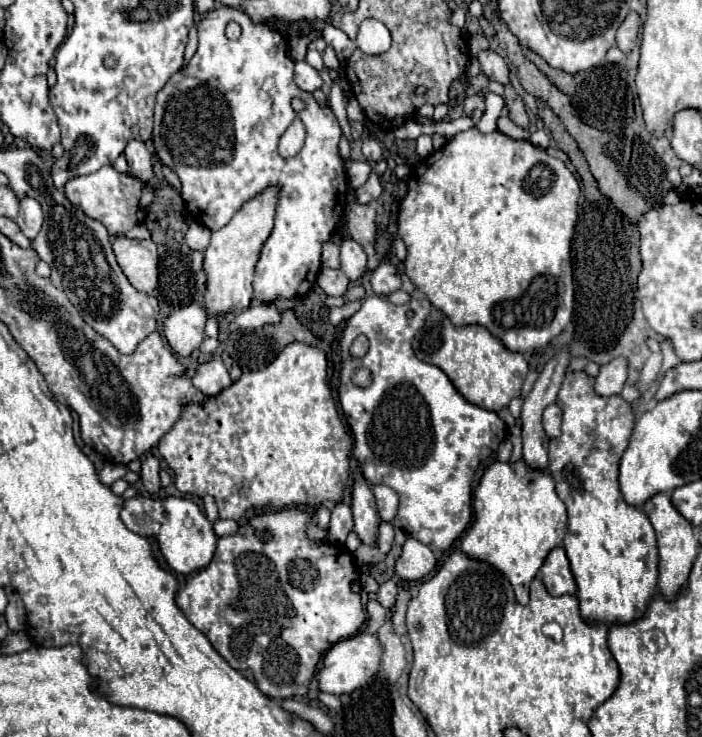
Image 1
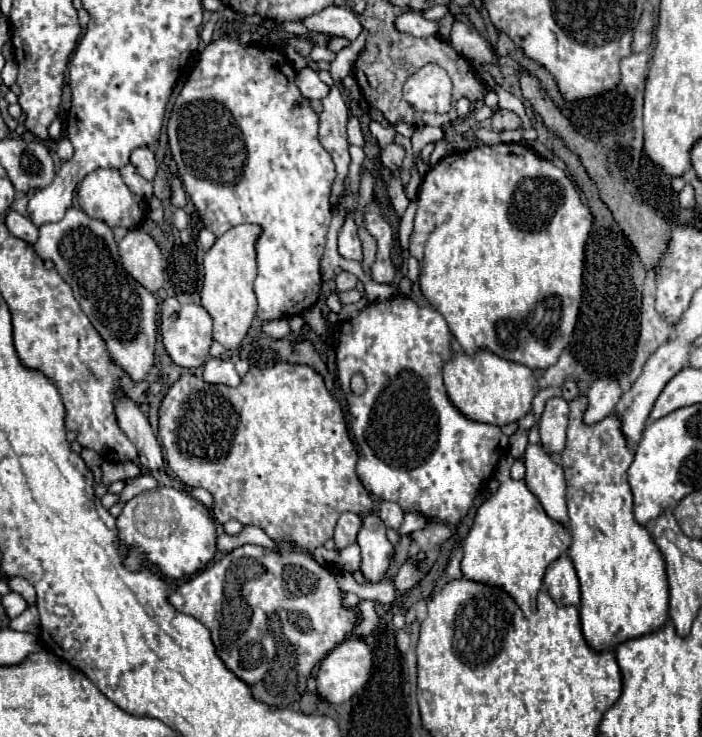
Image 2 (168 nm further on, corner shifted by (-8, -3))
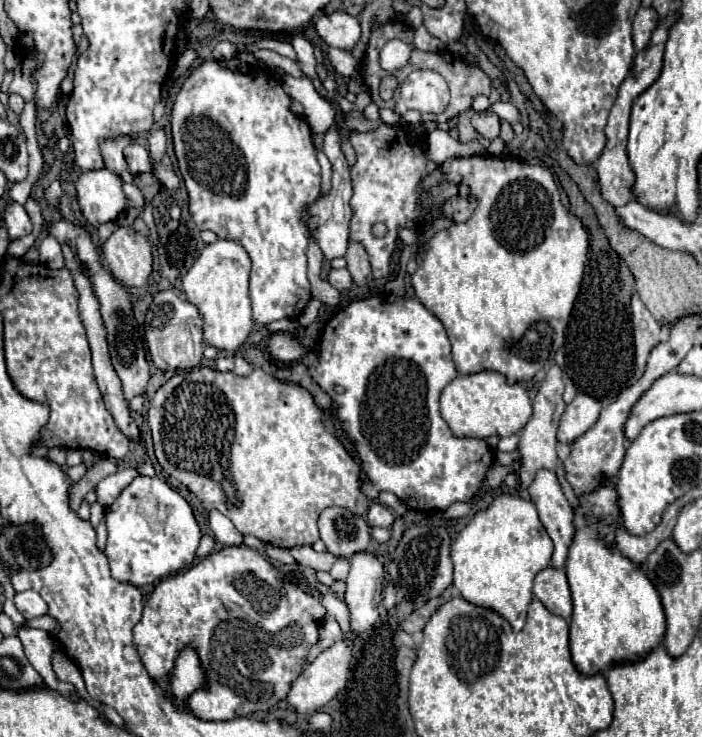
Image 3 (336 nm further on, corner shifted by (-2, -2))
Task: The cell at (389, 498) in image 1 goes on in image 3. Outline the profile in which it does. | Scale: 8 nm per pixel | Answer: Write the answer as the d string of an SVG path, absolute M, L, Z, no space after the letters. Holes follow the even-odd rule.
M373 503L369 507L369 513L367 513L367 521L371 527L391 527L393 521L395 521L395 515L391 513L389 507L381 505L381 503Z

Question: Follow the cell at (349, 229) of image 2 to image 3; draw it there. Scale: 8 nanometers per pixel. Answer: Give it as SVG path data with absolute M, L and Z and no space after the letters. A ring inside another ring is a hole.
M337 125L329 127L329 133L325 133L325 141L323 141L323 151L329 157L331 165L333 165L333 189L327 197L319 197L317 201L313 201L307 207L307 227L315 229L317 233L317 241L319 247L323 251L323 255L327 259L335 259L335 257L343 257L347 253L347 245L349 245L349 221L351 221L351 207L349 201L353 197L353 185L351 185L351 173L349 173L349 165L347 159L341 151L341 135Z

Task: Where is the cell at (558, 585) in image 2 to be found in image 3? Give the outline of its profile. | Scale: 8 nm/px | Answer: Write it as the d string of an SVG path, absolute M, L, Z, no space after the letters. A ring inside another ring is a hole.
M547 567L537 573L533 585L535 597L555 615L569 619L573 605L571 605L571 591L567 585L565 569Z

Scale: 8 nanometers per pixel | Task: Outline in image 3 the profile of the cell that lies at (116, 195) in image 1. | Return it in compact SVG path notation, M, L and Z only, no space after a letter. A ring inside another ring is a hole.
M109 169L81 173L75 181L75 189L81 213L93 227L107 221L117 221L127 209L123 183Z

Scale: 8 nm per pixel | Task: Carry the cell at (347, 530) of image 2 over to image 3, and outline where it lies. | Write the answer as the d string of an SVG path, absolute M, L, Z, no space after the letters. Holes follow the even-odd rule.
M329 507L321 513L319 531L327 551L337 557L351 557L367 549L371 541L367 521L341 507Z

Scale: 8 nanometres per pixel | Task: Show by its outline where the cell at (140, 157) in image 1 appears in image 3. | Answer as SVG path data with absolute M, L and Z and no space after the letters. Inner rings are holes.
M131 143L127 149L125 149L125 161L129 165L129 171L133 175L139 175L139 173L149 173L151 171L151 159L149 159L149 151L139 145L139 143Z

